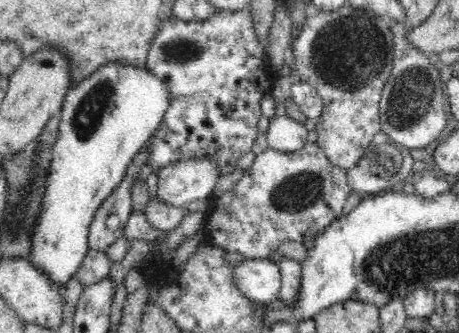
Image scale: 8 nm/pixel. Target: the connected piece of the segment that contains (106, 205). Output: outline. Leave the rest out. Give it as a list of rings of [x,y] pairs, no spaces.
[[[149,141],[133,156],[126,175],[111,194],[103,200],[95,212],[95,218],[89,227],[88,247],[91,250],[105,251],[117,238],[123,236],[124,224],[127,224],[132,210],[131,187],[135,174],[145,166],[149,158]]]

